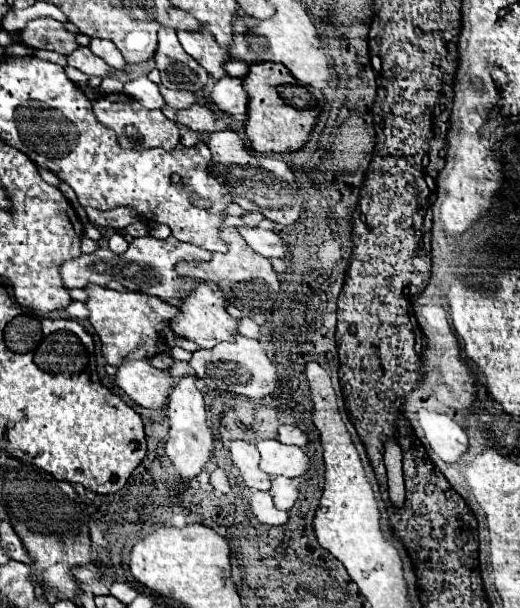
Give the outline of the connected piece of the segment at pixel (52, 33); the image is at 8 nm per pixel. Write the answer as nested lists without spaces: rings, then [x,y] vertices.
[[[47,17],[29,21],[19,37],[25,45],[29,45],[33,49],[49,49],[49,51],[57,51],[61,55],[67,55],[79,47],[73,33],[65,31],[59,21],[47,19]]]

